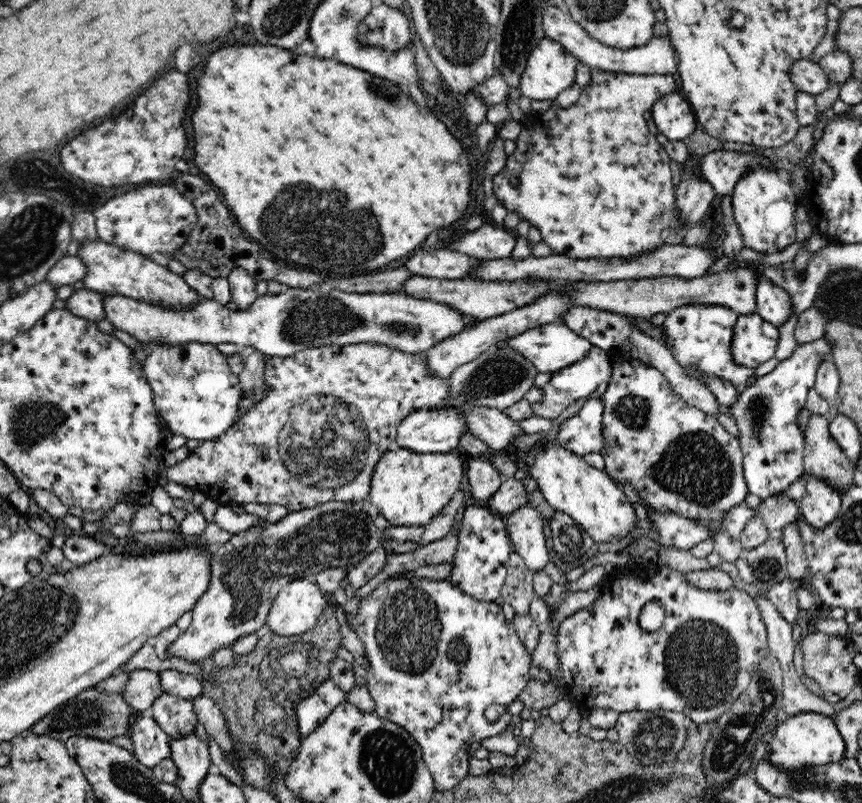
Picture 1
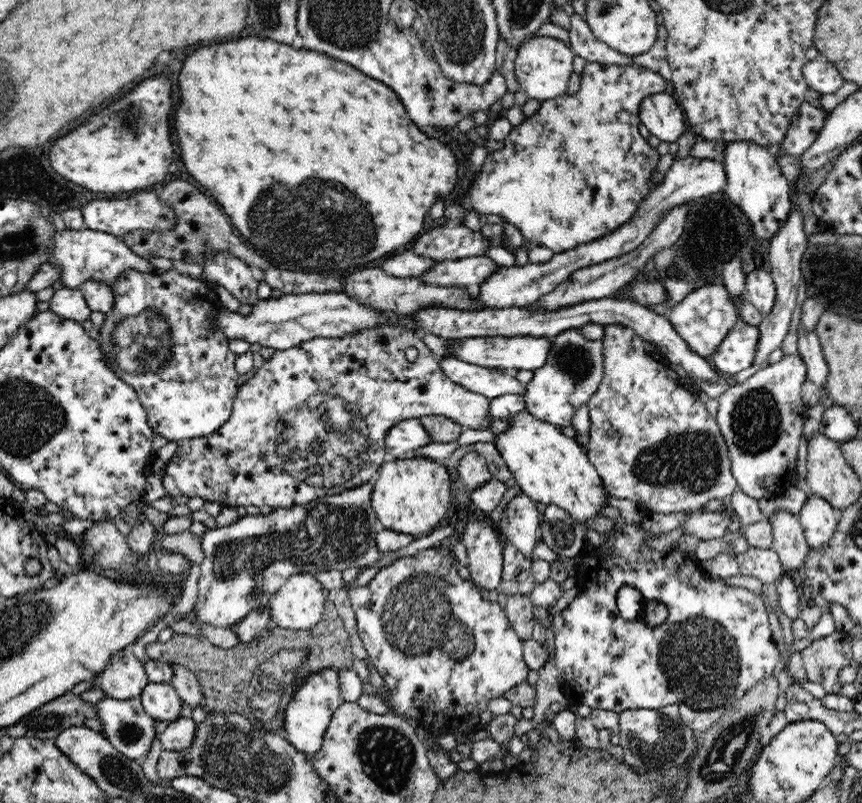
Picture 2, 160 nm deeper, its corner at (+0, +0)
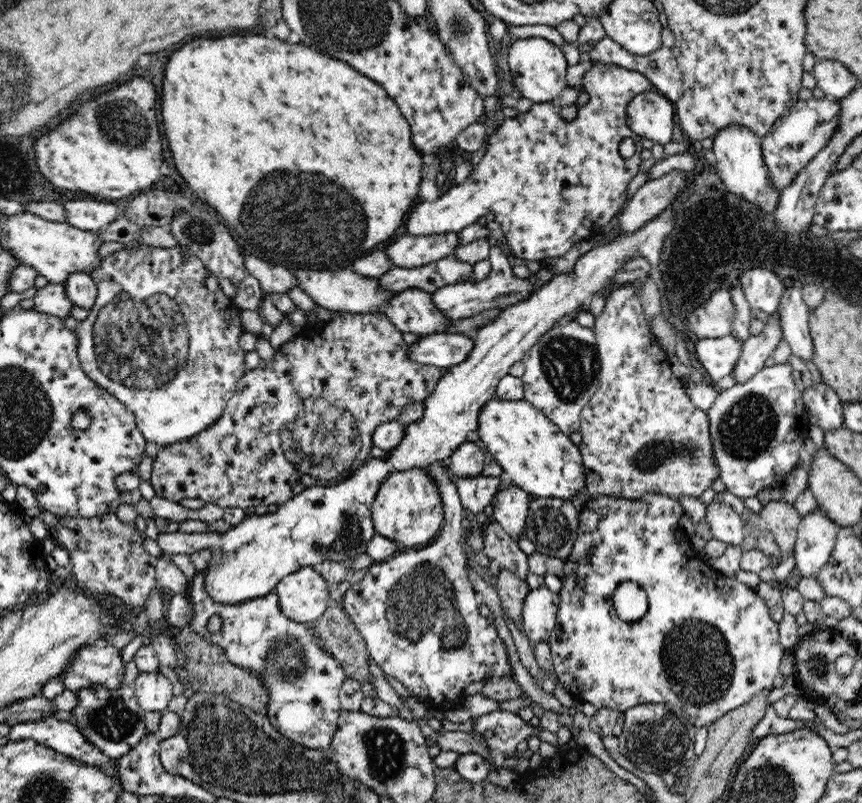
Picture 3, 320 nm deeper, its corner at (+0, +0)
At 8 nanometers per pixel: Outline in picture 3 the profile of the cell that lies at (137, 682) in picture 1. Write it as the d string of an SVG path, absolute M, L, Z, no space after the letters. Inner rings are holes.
M106 644L82 646L70 662L60 672L62 685L70 691L102 684L108 689L119 688L122 684L124 664L120 659L120 649Z

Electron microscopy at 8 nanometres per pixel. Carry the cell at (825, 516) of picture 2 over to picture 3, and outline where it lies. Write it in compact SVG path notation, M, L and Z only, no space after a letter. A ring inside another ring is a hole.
M820 508L802 517L793 551L795 566L802 576L818 576L822 567L830 561L840 529L840 525Z

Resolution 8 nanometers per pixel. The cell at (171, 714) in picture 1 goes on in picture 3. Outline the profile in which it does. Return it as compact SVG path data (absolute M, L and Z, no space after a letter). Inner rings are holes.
M158 670L138 672L134 691L138 704L145 712L159 712L167 708L173 697L173 684Z

